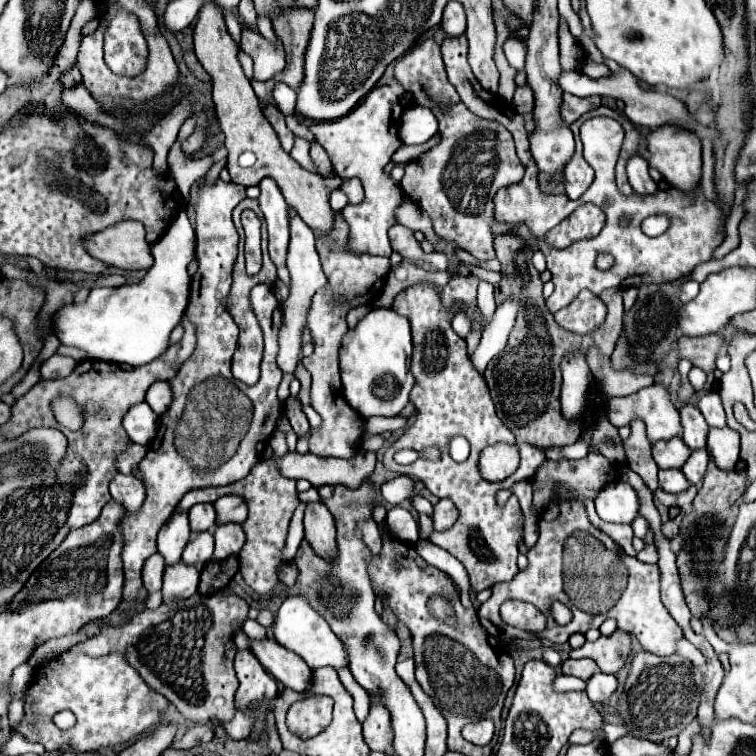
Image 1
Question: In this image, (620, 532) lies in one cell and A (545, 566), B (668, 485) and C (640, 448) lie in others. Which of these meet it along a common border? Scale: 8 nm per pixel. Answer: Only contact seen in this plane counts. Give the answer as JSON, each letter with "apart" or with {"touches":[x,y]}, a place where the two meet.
{"A":{"touches":[621,548]},"B":"apart","C":"apart"}

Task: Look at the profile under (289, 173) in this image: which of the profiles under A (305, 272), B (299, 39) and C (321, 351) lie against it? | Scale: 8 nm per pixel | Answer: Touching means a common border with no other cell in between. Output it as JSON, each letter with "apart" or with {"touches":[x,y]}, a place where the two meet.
{"A":{"touches":[306,223]},"B":{"touches":[256,94]},"C":{"touches":[331,230]}}

